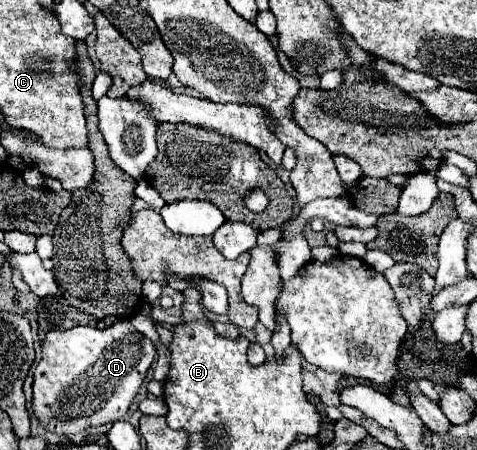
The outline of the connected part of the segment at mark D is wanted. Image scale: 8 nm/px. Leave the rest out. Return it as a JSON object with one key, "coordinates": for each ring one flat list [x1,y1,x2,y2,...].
{"coordinates":[[117,320,111,328,97,330,91,326,75,326,71,330,51,330,41,344,41,362,35,368,33,380,33,408,39,422,57,434,79,434,87,428,113,424,125,418,131,402,135,400,145,374,157,350,149,338,135,332,127,320]]}

